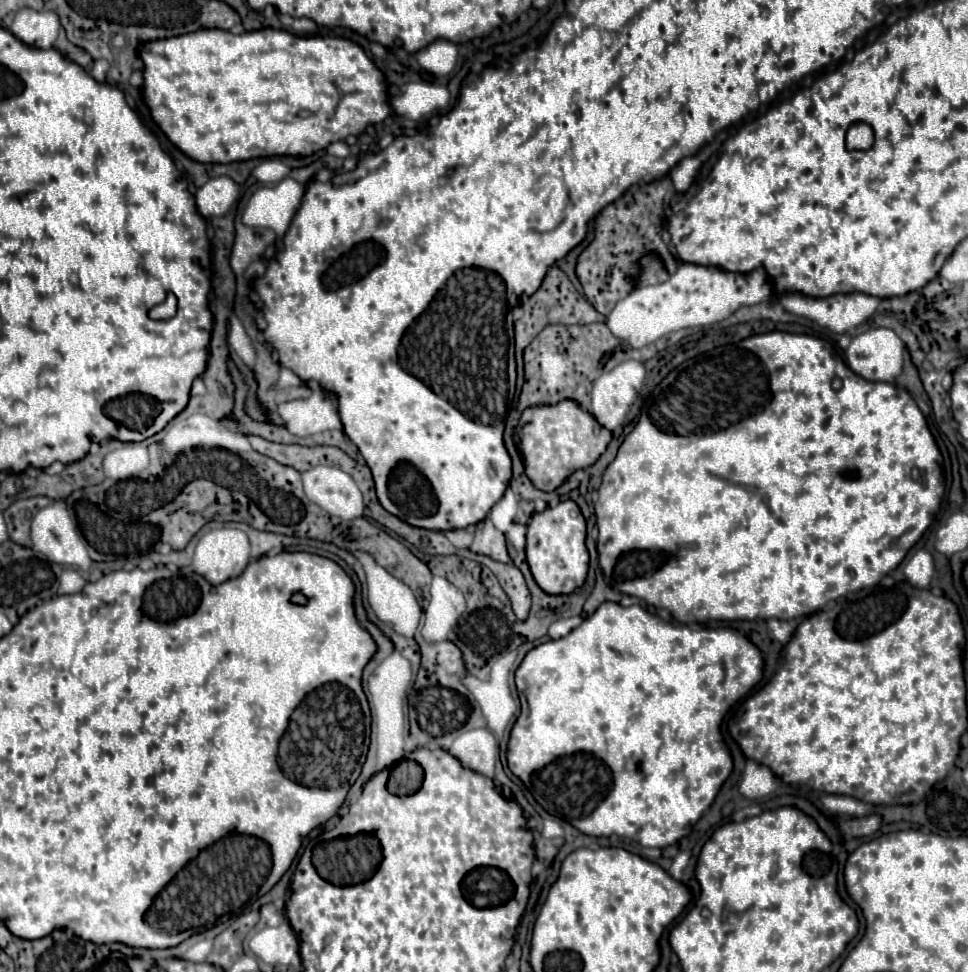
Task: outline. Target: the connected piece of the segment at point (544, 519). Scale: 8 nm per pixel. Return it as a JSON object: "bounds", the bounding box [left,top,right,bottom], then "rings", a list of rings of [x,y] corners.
{"bounds":[526,499,588,595],"rings":[[[572,499],[560,501],[556,507],[548,507],[530,517],[526,531],[526,561],[536,583],[544,591],[552,595],[572,593],[578,585],[584,583],[588,573],[588,551],[584,537],[586,521]]]}

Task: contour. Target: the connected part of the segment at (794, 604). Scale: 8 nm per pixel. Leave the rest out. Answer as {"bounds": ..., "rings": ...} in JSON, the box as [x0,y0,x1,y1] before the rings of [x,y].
{"bounds":[594,331,944,624],"rings":[[[774,331],[774,333],[764,333],[764,335],[752,335],[748,339],[742,339],[740,343],[734,345],[726,345],[726,347],[718,347],[710,353],[698,355],[694,359],[684,361],[682,365],[678,365],[676,369],[672,369],[656,387],[654,391],[648,395],[642,411],[640,411],[640,419],[636,423],[636,427],[626,435],[624,443],[620,445],[616,459],[606,467],[604,475],[602,475],[602,483],[598,487],[598,503],[594,505],[594,515],[596,515],[596,527],[598,527],[598,541],[596,541],[596,549],[598,549],[598,563],[600,569],[604,573],[604,579],[610,587],[618,589],[624,595],[632,595],[642,599],[648,605],[654,605],[656,608],[667,609],[672,613],[672,617],[676,621],[684,624],[689,623],[706,623],[711,620],[740,620],[740,619],[794,619],[794,617],[802,617],[806,613],[812,613],[816,609],[823,608],[828,601],[834,601],[850,591],[858,591],[860,587],[870,587],[874,583],[878,583],[882,577],[886,577],[892,569],[896,569],[900,565],[900,561],[908,555],[908,551],[912,549],[912,545],[924,535],[924,531],[928,529],[928,525],[932,523],[932,515],[938,511],[942,495],[944,495],[944,483],[942,483],[942,455],[938,451],[938,445],[926,425],[926,419],[922,415],[922,411],[918,409],[918,405],[914,403],[914,399],[910,397],[910,393],[902,387],[896,387],[892,383],[870,383],[866,379],[862,379],[860,375],[856,375],[854,371],[848,369],[848,365],[844,363],[842,357],[838,357],[836,349],[818,337],[810,337],[810,335],[798,335],[798,333],[782,333],[782,331]]]}

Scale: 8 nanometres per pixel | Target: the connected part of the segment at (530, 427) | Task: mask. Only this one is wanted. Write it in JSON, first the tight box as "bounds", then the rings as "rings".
{"bounds":[520,399,612,491],"rings":[[[564,399],[556,405],[530,407],[520,421],[526,421],[520,431],[520,451],[526,475],[542,491],[554,491],[572,471],[596,463],[612,439],[612,433],[600,427],[600,423],[596,423],[596,419],[572,399]]]}

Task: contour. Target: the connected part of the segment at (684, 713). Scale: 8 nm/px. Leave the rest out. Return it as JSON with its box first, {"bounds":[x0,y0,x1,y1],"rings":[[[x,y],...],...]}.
{"bounds":[508,603,764,847],"rings":[[[602,603],[584,623],[572,629],[566,637],[546,641],[526,653],[524,661],[516,669],[516,691],[522,703],[520,717],[516,719],[508,739],[508,769],[524,783],[532,797],[552,815],[568,821],[572,827],[590,837],[626,837],[642,847],[668,847],[674,845],[684,827],[694,825],[700,815],[712,805],[722,783],[732,771],[732,759],[726,751],[720,735],[720,723],[726,711],[744,697],[762,677],[764,659],[760,651],[738,631],[726,627],[707,628],[692,625],[672,624],[648,613],[640,605],[620,607],[618,603]]]}

